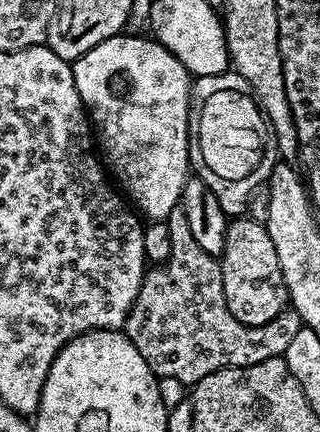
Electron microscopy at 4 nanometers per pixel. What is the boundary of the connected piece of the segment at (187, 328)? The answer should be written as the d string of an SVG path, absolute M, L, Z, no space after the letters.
M175 206L166 221L170 232L170 256L163 264L153 265L145 273L138 288L138 296L122 327L134 344L134 348L142 352L142 360L150 364L157 378L173 378L185 384L195 384L227 366L249 366L262 360L283 356L286 348L290 348L290 344L294 341L294 335L300 331L302 323L298 312L285 308L278 317L261 326L247 326L240 323L230 314L226 296L223 295L221 263L213 255L198 248L198 243L194 241L194 236L190 232L190 224L186 224L184 207Z

